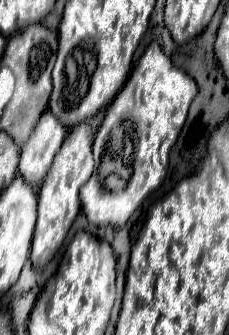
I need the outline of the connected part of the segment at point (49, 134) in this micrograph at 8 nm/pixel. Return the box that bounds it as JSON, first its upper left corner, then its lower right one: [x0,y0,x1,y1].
[18,112,66,186]

